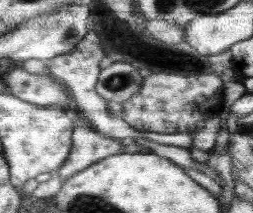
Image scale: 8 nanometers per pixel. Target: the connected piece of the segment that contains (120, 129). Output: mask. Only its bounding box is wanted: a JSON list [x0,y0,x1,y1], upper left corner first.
[45,29,193,149]

